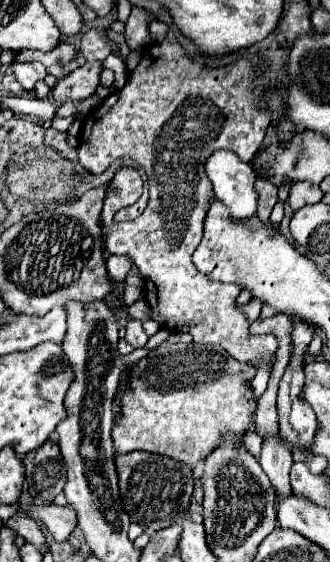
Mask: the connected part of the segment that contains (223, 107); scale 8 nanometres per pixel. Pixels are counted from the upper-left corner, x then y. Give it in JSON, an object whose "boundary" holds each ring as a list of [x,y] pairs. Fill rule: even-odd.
{"boundary":[[[169,33],[163,43],[153,45],[149,53],[143,55],[137,69],[129,75],[129,83],[125,83],[121,91],[111,93],[107,99],[103,99],[99,109],[95,107],[87,115],[83,123],[81,145],[77,149],[79,163],[83,165],[85,171],[93,175],[103,173],[111,161],[121,161],[121,163],[135,161],[147,173],[149,189],[151,189],[147,209],[133,221],[114,222],[115,209],[127,207],[127,203],[135,203],[143,192],[141,175],[133,167],[123,165],[111,181],[111,191],[106,195],[101,219],[103,219],[103,227],[109,233],[105,241],[107,251],[113,255],[129,255],[133,263],[139,267],[141,277],[145,279],[145,299],[153,311],[151,319],[157,321],[161,329],[191,333],[195,343],[221,345],[233,359],[253,367],[259,365],[261,361],[269,361],[269,363],[273,361],[277,351],[277,339],[270,334],[251,335],[249,321],[241,305],[237,305],[237,297],[243,291],[243,285],[209,279],[193,265],[191,255],[201,243],[203,221],[209,211],[209,205],[215,199],[211,181],[205,173],[205,161],[215,151],[229,149],[235,151],[241,161],[249,163],[261,149],[265,129],[269,127],[269,113],[265,109],[267,99],[261,97],[259,87],[253,87],[253,79],[261,73],[259,67],[261,67],[259,55],[253,55],[247,59],[239,57],[235,63],[227,67],[219,67],[203,73],[203,67],[191,61],[185,55],[183,47],[177,43],[175,35]]]}

